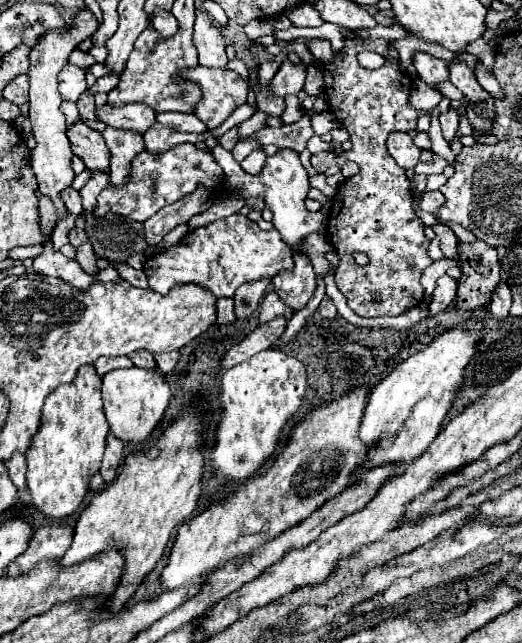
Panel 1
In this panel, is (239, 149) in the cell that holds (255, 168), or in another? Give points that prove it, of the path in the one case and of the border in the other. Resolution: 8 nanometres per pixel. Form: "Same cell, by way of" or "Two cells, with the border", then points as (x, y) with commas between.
Two cells, with the border (240, 163), (246, 156), (251, 154), (254, 148), (259, 147)

